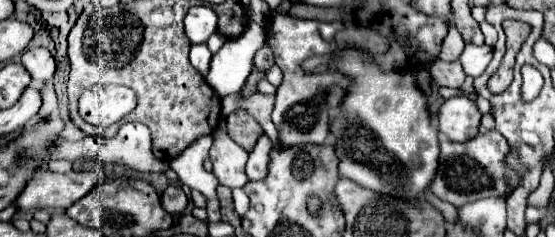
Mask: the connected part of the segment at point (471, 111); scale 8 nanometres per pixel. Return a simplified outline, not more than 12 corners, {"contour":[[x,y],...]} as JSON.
{"contour":[[468,96],[438,108],[438,130],[466,142],[480,128],[480,112]]}

